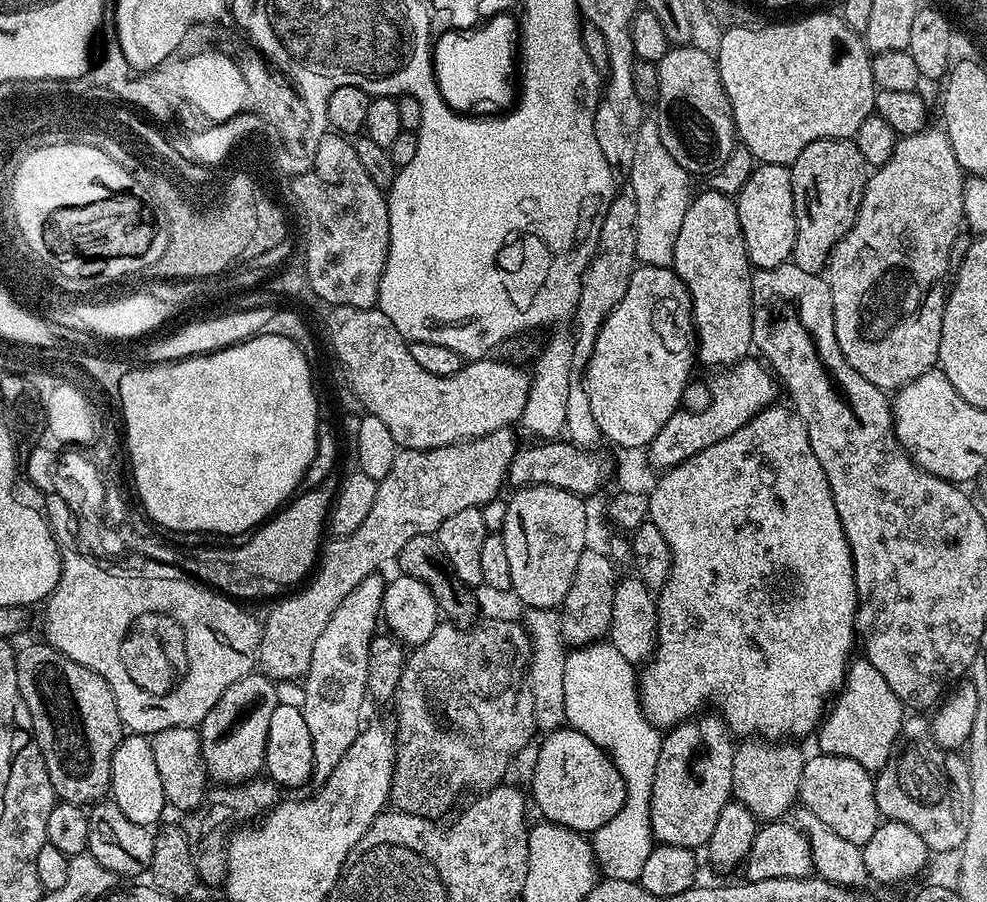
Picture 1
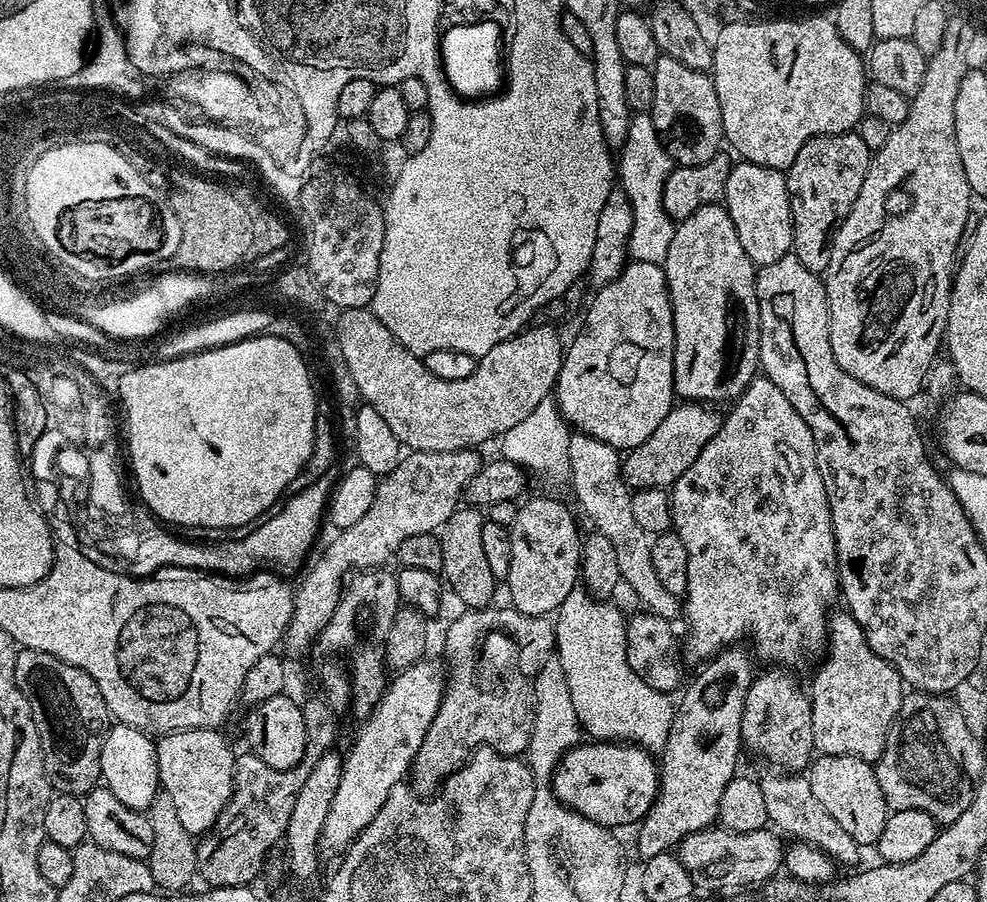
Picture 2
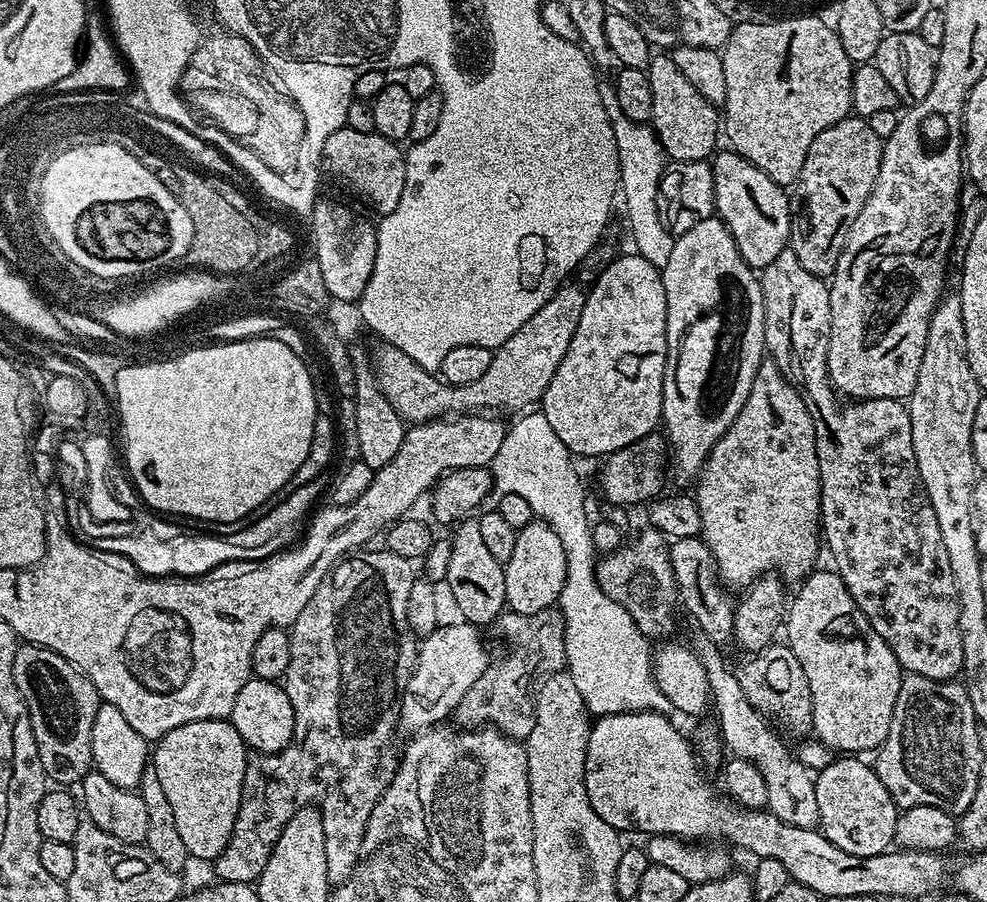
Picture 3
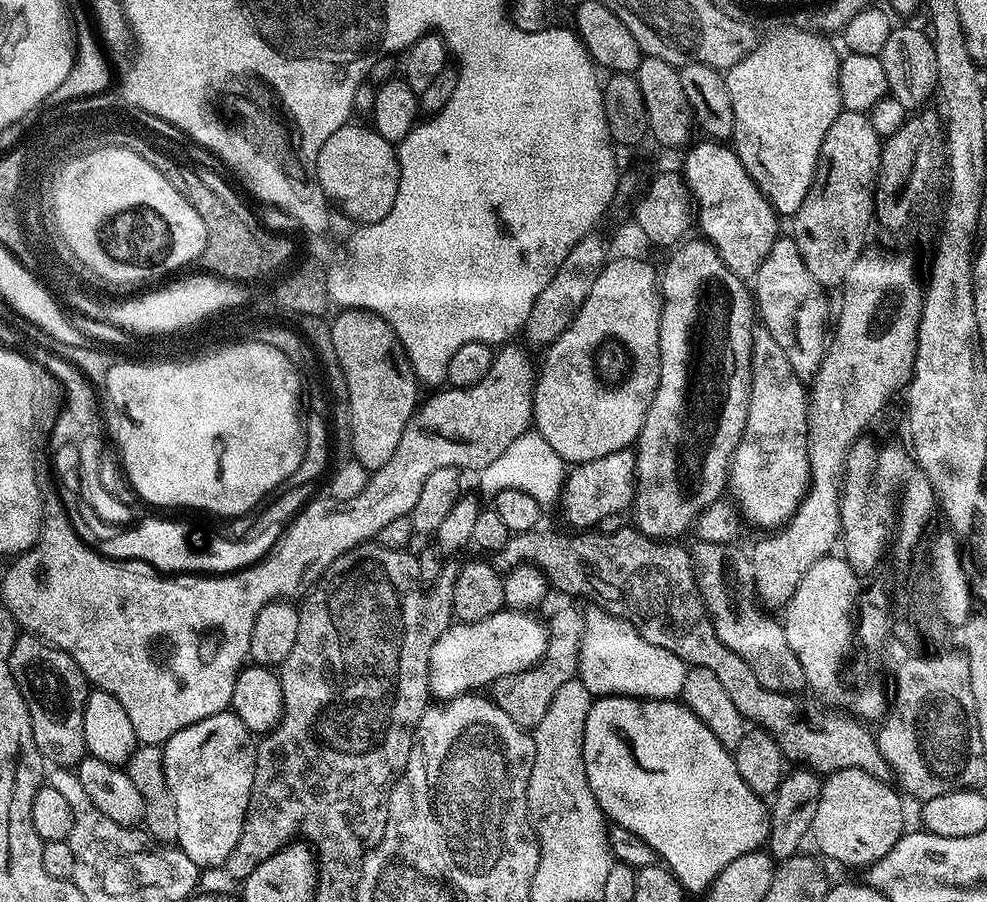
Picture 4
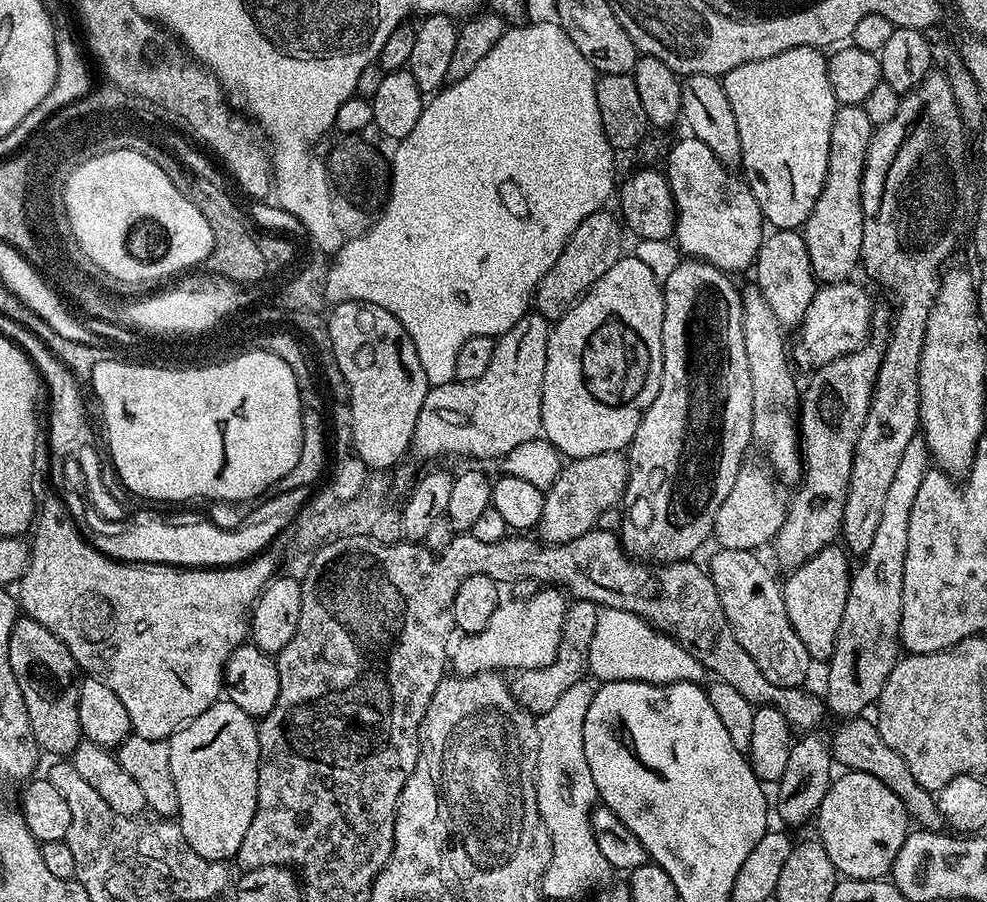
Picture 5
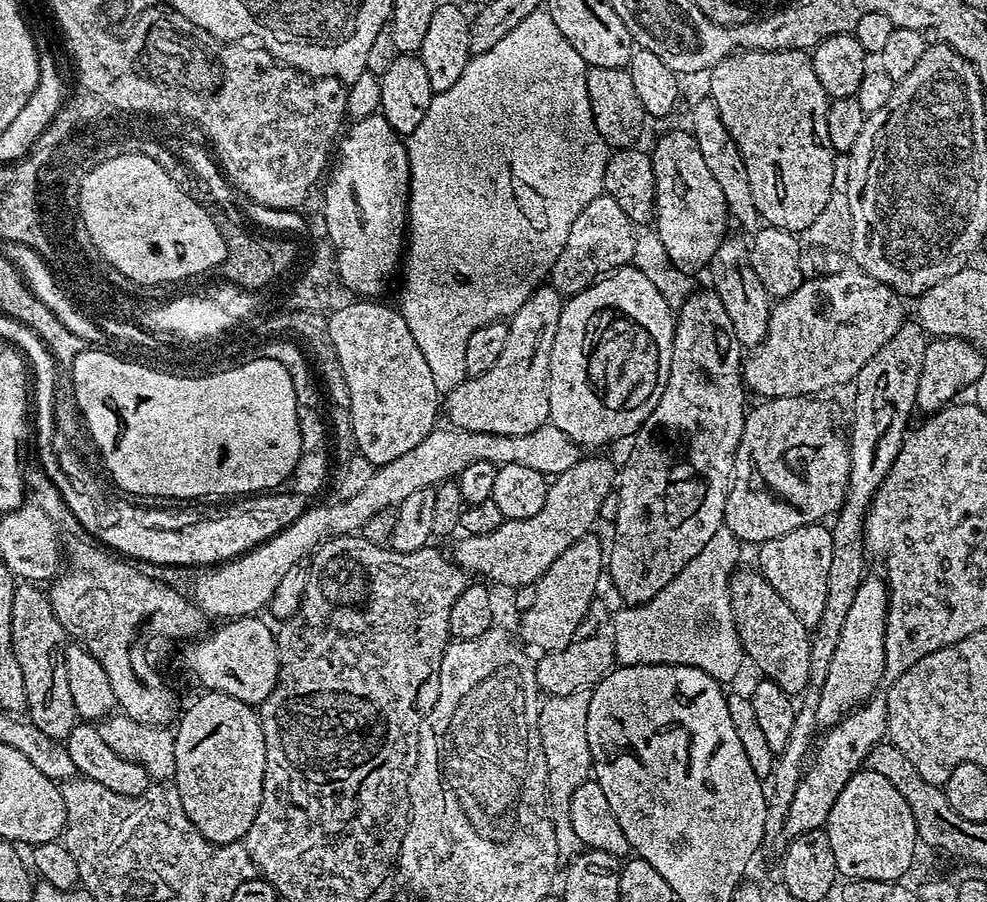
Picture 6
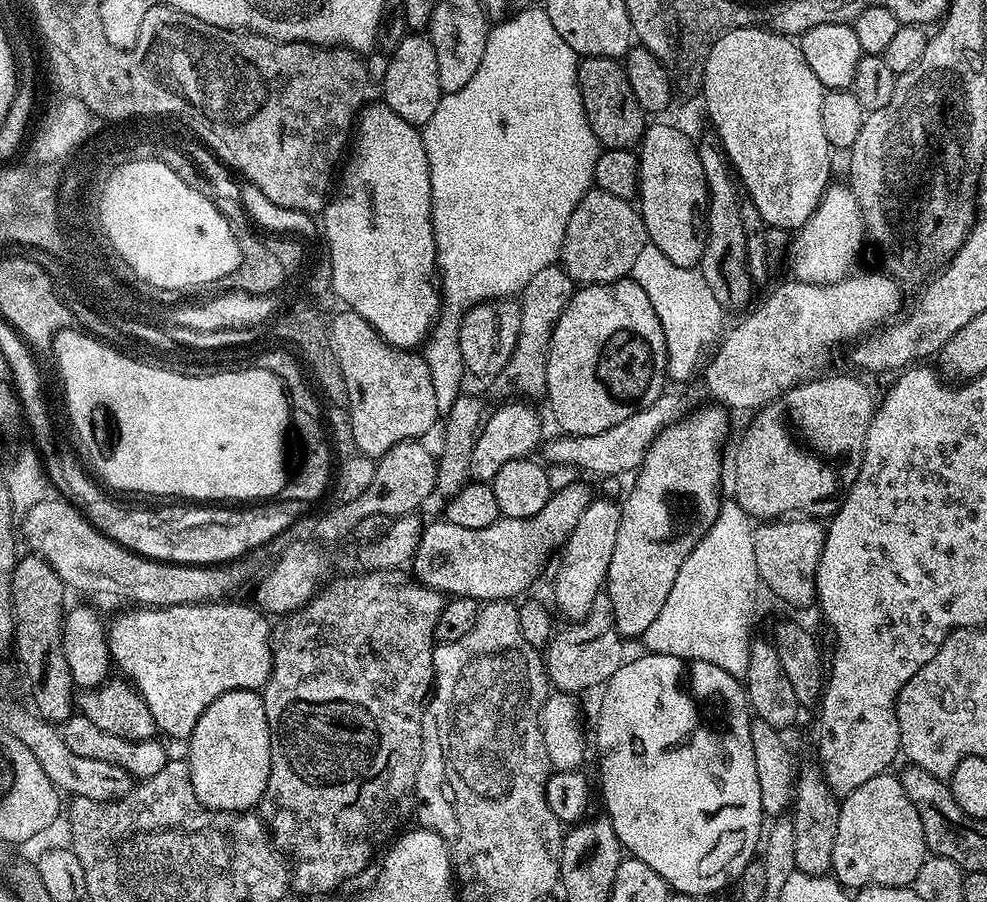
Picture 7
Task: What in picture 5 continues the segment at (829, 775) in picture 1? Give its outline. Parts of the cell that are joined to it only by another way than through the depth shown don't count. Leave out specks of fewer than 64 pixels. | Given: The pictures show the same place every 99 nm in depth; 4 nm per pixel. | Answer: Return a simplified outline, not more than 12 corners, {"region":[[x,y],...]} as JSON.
{"region":[[865,772],[837,775],[815,835],[837,873],[879,880],[910,834],[904,804]]}

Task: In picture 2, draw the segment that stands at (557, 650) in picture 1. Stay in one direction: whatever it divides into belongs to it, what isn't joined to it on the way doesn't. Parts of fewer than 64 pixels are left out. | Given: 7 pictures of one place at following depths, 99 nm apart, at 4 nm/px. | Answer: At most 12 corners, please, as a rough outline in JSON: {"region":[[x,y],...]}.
{"region":[[549,658],[532,682],[526,763],[538,782],[582,740],[566,670]]}

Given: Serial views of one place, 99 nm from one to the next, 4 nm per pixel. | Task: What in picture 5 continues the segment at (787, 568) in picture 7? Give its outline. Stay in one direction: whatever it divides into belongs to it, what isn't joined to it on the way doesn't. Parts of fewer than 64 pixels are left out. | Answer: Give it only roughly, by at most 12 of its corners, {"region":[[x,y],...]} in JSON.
{"region":[[829,546],[787,573],[790,626],[827,661],[846,610],[850,556]]}

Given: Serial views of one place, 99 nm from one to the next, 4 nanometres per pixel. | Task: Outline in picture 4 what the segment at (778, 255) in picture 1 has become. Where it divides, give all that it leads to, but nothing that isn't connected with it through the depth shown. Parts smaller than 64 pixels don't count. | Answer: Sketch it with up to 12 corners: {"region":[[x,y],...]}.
{"region":[[693,143],[698,228],[751,281],[781,235],[736,149]]}

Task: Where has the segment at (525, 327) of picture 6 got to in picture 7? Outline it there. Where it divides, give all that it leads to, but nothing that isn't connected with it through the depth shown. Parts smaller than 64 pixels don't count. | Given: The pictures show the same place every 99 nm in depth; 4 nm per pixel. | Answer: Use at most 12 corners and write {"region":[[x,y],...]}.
{"region":[[559,263],[518,296],[518,346],[498,377],[543,397],[552,331],[577,291]]}

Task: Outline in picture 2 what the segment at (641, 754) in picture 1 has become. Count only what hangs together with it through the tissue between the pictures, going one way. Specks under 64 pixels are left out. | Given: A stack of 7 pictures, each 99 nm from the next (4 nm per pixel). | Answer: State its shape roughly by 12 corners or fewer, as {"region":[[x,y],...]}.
{"region":[[583,587],[555,659],[596,742],[664,751],[674,704],[630,670],[625,613]]}

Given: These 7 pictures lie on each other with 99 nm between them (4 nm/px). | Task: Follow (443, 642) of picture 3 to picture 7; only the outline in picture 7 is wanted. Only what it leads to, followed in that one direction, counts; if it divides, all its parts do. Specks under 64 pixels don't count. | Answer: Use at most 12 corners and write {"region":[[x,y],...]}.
{"region":[[593,498],[562,546],[554,596],[571,621],[607,583],[621,505]]}

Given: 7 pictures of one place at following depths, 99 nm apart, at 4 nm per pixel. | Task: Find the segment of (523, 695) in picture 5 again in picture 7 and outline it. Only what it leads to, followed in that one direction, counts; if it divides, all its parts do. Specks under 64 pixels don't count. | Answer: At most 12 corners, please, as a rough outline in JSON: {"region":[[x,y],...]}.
{"region":[[607,594],[548,641],[553,689],[599,689],[625,663]]}

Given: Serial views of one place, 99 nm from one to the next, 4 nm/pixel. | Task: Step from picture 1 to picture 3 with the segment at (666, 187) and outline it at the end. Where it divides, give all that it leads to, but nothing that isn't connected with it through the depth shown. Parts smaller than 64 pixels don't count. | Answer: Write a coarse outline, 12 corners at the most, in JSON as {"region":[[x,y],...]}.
{"region":[[597,81],[614,130],[620,196],[633,248],[658,269],[675,237],[657,190],[664,149],[648,124],[623,114],[615,81]]}

